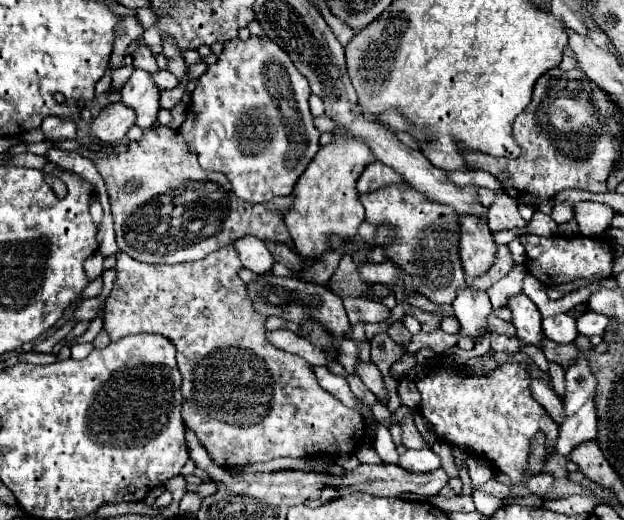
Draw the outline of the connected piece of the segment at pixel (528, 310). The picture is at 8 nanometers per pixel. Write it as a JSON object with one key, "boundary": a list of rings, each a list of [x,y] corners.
{"boundary":[[[524,293],[512,295],[508,299],[508,309],[512,311],[512,323],[518,329],[518,339],[522,343],[532,343],[532,345],[540,345],[540,341],[544,339],[542,335],[542,315],[538,311],[538,307],[532,303],[532,299]]]}

